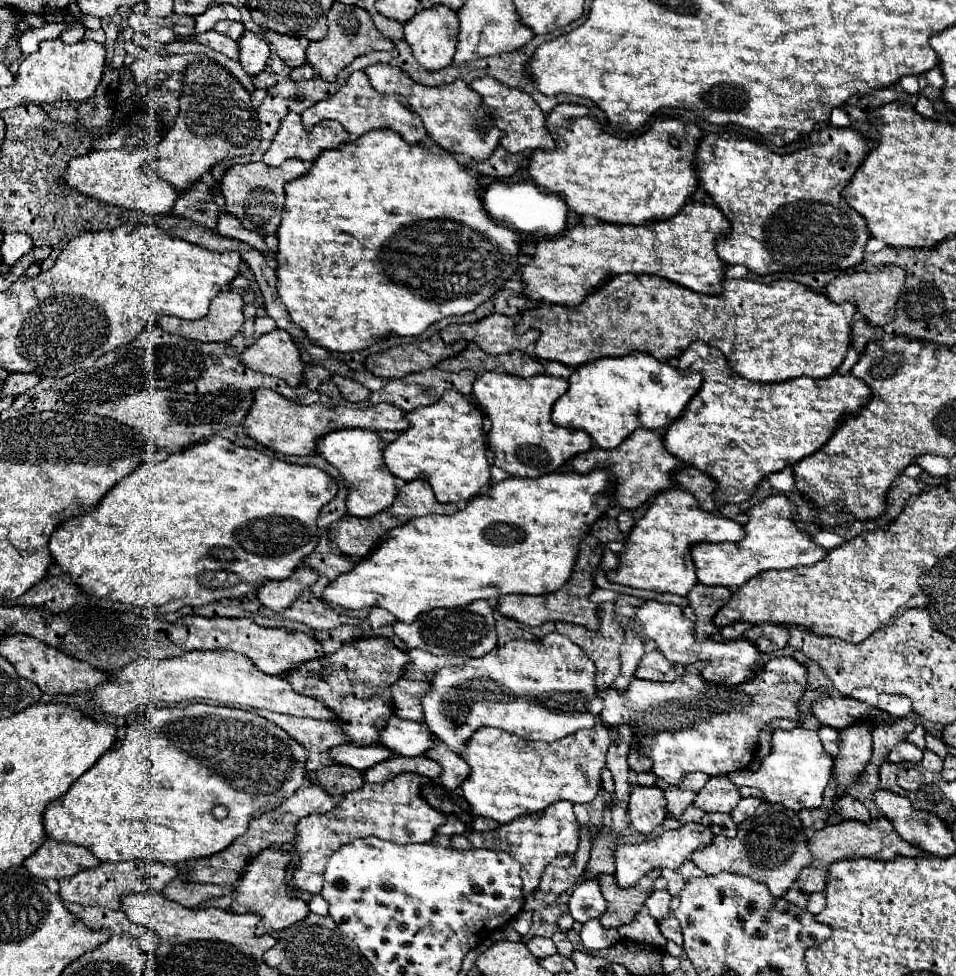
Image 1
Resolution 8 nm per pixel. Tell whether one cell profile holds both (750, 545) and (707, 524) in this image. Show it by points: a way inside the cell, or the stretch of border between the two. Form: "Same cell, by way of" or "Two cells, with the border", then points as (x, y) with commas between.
Two cells, with the border (699, 582), (690, 555), (692, 545), (703, 542), (741, 541), (745, 535), (742, 525)

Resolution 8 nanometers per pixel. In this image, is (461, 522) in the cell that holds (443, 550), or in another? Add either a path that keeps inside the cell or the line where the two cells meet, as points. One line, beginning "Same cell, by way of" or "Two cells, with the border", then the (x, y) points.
Same cell, by way of (454, 535)

